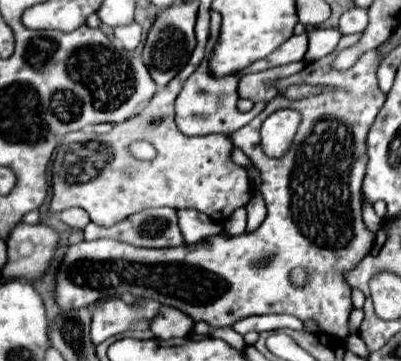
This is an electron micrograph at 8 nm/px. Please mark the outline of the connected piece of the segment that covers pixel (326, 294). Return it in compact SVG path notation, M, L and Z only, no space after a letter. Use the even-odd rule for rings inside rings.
M359 34L343 36L343 38L339 40L339 44L337 44L337 48L335 48L333 54L329 54L329 56L317 60L317 62L307 64L299 74L291 76L291 82L289 82L289 78L285 78L285 86L279 86L279 88L277 88L279 94L277 94L273 100L267 102L265 110L263 110L259 116L255 116L247 126L239 128L239 130L231 136L233 144L235 144L237 148L241 148L241 150L249 156L249 160L261 170L261 186L259 186L257 190L261 190L261 196L265 198L265 204L267 204L267 218L263 220L263 224L261 224L257 230L253 230L253 232L243 232L243 234L239 234L239 236L217 234L217 236L205 238L205 240L201 240L201 242L197 242L197 244L193 244L193 246L183 244L183 246L177 246L177 248L161 248L161 250L135 248L135 246L131 246L131 244L123 244L123 242L111 240L111 238L93 240L93 242L83 240L83 242L79 242L79 244L71 244L71 246L65 248L65 256L63 256L63 260L61 260L61 264L59 264L59 270L57 270L57 274L55 274L55 302L57 302L63 310L75 310L75 308L89 306L89 304L93 304L93 302L97 302L97 300L101 300L101 298L111 298L111 296L121 296L123 292L131 292L131 294L137 296L137 298L153 298L153 300L157 300L157 302L161 302L161 304L165 304L165 306L177 308L177 310L181 310L181 312L189 314L195 322L201 322L201 320L207 322L211 328L233 326L237 320L247 318L247 316L261 316L261 314L291 314L291 316L297 316L297 318L303 320L303 322L305 322L305 320L317 322L317 326L319 326L321 332L325 332L325 334L331 334L331 336L335 336L335 338L347 338L347 336L349 336L347 318L349 318L349 314L351 314L351 310L353 310L353 304L351 304L351 288L347 286L347 282L345 282L345 278L343 278L343 272L355 268L355 264L359 264L359 262L371 252L371 246L373 246L373 242L375 242L375 234L365 226L365 222L363 222L363 218L361 218L361 200L363 200L363 194L361 194L361 182L363 182L363 176L365 176L365 164L367 164L367 154L365 154L365 152L367 152L367 146L365 146L365 138L367 138L367 132L369 132L369 128L371 128L371 124L373 124L377 112L379 112L381 106L385 104L385 94L379 90L379 86L377 86L377 76L375 76L377 66L379 66L379 62L377 62L377 50L365 52L365 54L363 54L349 70L335 70L335 68L333 68L335 56L337 56L341 50L353 46L357 40L359 40ZM291 84L323 86L323 88L331 88L331 90L323 90L323 92L319 92L319 94L311 94L311 96L301 98L301 100L289 100L289 98L283 96L283 90L287 90ZM279 108L293 108L293 110L299 110L301 116L303 116L303 120L301 120L299 132L297 132L297 136L295 136L295 142L291 144L289 154L277 160L277 158L269 158L269 156L261 150L261 144L259 144L259 130L261 130L263 120L265 120L267 116L271 116L271 114L273 114L275 110L279 110ZM265 256L269 256L269 264L267 264L267 266L263 266L263 268L253 266L255 262L259 262L259 260L265 258ZM293 268L305 268L307 274L309 274L309 282L307 282L301 290L295 290L295 286L289 284L289 274L291 274Z

